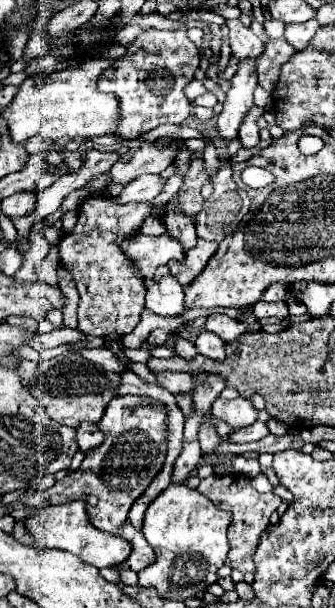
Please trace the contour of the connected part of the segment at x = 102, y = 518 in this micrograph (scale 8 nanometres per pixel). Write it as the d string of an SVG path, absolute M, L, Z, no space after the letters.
M115 396L109 402L109 406L105 408L103 420L97 426L105 434L105 440L97 448L85 452L85 460L81 462L77 472L71 472L63 480L57 480L51 488L43 490L43 492L25 490L19 496L19 500L25 506L33 506L39 510L47 508L47 506L73 502L73 500L83 500L89 522L97 530L103 530L107 534L117 534L119 528L127 522L127 512L129 512L131 504L147 490L147 486L153 482L153 478L163 468L165 454L167 454L167 406L157 400L151 400L147 396Z

